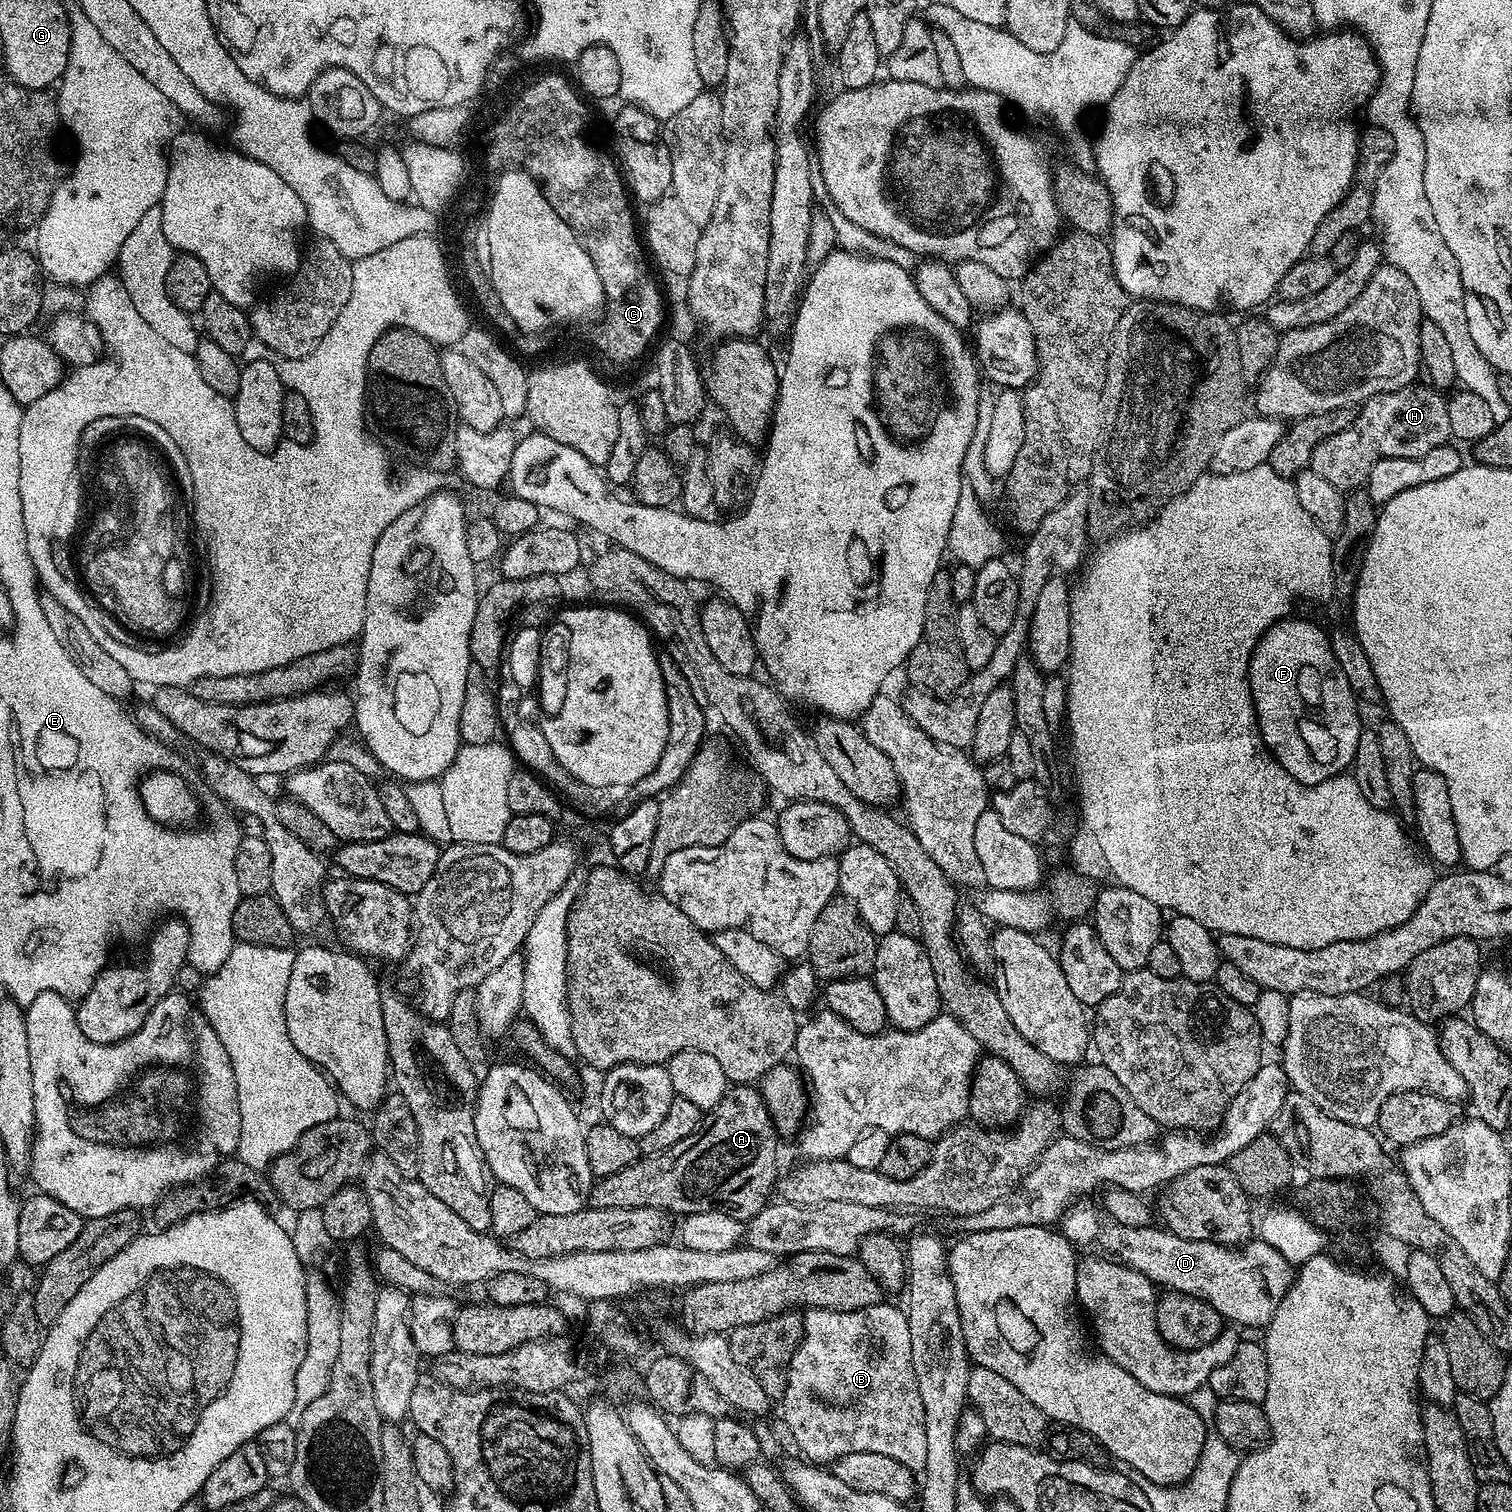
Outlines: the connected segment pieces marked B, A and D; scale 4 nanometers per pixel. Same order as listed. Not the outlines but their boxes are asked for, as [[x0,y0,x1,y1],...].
[[782,1302,926,1474],[591,1087,778,1221],[1117,1225,1294,1329]]

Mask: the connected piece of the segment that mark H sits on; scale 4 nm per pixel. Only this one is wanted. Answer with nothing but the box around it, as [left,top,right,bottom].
[1310,382,1451,494]

